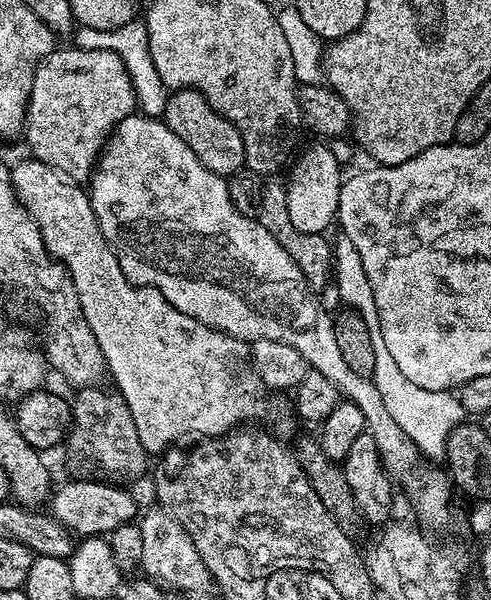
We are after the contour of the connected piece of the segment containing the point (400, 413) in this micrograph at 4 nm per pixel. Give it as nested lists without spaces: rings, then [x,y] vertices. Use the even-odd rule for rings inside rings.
[[[343,233],[337,234],[337,239],[334,239],[334,284],[341,294],[343,306],[357,311],[362,321],[366,321],[366,329],[370,329],[370,341],[374,341],[374,373],[371,381],[382,396],[390,417],[394,417],[398,429],[406,433],[406,437],[415,445],[421,456],[432,461],[443,460],[444,446],[448,443],[450,433],[460,423],[465,422],[465,409],[452,391],[422,389],[422,385],[414,385],[414,381],[406,381],[390,349],[386,349],[386,341],[382,341],[378,309],[374,305],[374,292],[370,290],[370,280],[366,277],[366,268],[362,266],[362,257],[358,257],[358,248],[354,246],[354,241]]]

